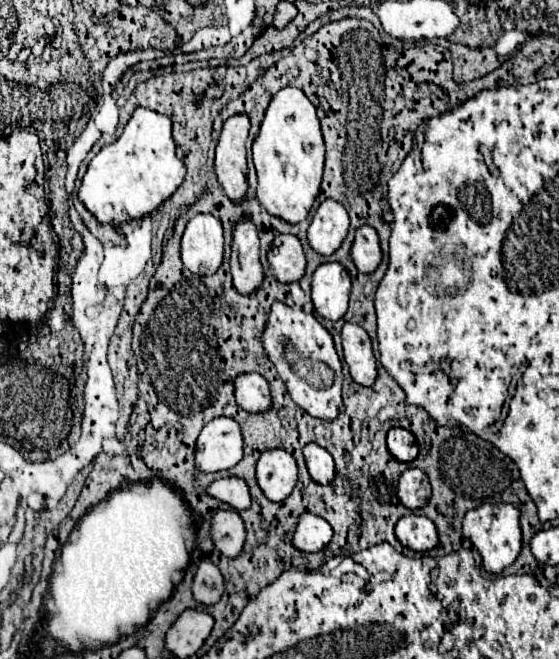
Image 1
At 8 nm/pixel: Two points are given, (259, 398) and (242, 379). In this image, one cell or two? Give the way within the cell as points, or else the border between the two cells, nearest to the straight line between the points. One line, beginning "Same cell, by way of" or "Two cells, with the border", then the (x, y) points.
Same cell, by way of (248, 390)

